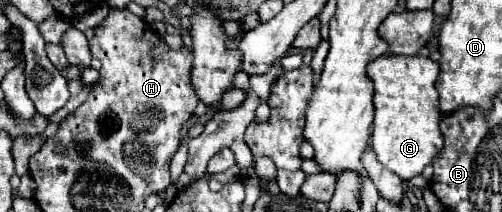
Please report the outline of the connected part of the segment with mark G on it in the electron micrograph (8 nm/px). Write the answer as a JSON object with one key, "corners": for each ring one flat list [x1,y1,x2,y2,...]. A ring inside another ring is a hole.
{"corners":[[382,55,370,61,368,75,374,81,374,129,372,129,372,149,378,161,394,171,404,181,420,175,426,165,430,165,442,151,444,137,440,131,440,121,444,113,438,107,436,79,440,65,424,55]]}

